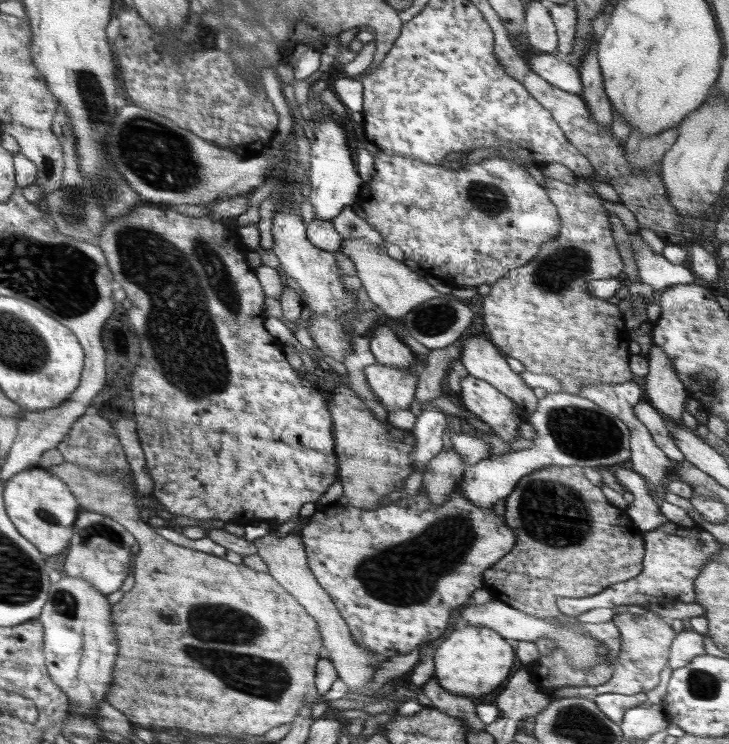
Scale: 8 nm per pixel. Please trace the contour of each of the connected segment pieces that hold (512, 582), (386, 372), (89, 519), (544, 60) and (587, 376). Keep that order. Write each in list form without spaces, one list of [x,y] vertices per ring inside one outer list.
[[[546,466],[540,468],[524,478],[520,478],[516,488],[506,497],[506,508],[504,521],[506,526],[510,527],[516,533],[516,544],[510,549],[510,552],[503,556],[498,562],[495,562],[488,570],[483,572],[483,588],[490,592],[492,598],[500,598],[508,603],[508,606],[516,610],[524,611],[528,615],[538,617],[553,617],[560,614],[556,599],[558,597],[584,598],[602,592],[602,590],[612,586],[617,582],[630,580],[640,574],[643,569],[643,556],[645,553],[645,544],[642,537],[642,531],[635,526],[632,519],[628,516],[627,510],[622,507],[612,506],[606,499],[604,491],[600,487],[590,483],[584,475],[582,467],[578,466]]]
[[[375,362],[366,366],[362,372],[366,376],[368,388],[390,413],[396,410],[409,410],[415,399],[420,366],[417,365],[414,370],[396,370]]]
[[[84,511],[79,513],[76,522],[73,526],[74,534],[70,539],[70,544],[66,548],[65,552],[68,552],[66,556],[66,562],[60,566],[60,570],[63,574],[68,576],[74,576],[74,578],[82,578],[86,582],[90,582],[102,596],[108,596],[112,592],[119,591],[126,576],[130,574],[130,555],[135,553],[137,548],[137,542],[132,533],[128,532],[122,524],[112,520],[112,518],[92,511]]]
[[[555,53],[532,56],[526,64],[546,82],[562,90],[575,95],[582,92],[582,79],[578,67],[565,62]]]
[[[544,175],[544,180],[546,181],[545,192],[552,202],[552,205],[557,209],[557,214],[560,218],[560,230],[553,240],[548,240],[542,244],[538,254],[536,254],[532,260],[528,261],[528,263],[524,263],[524,265],[518,268],[510,270],[508,274],[492,284],[490,293],[488,293],[488,296],[485,296],[484,301],[482,302],[482,308],[484,309],[484,324],[486,325],[487,330],[485,335],[505,356],[520,361],[524,367],[526,367],[526,370],[536,374],[546,373],[554,375],[560,381],[562,390],[570,394],[578,395],[578,391],[580,391],[582,385],[594,383],[622,384],[628,382],[634,376],[632,371],[630,371],[628,364],[628,359],[631,356],[628,349],[631,342],[631,330],[626,328],[622,314],[616,305],[611,304],[608,299],[598,298],[586,291],[588,282],[617,277],[618,274],[624,270],[622,259],[620,258],[618,248],[616,248],[614,242],[614,236],[612,236],[612,224],[610,224],[609,212],[602,206],[603,199],[599,194],[596,194],[595,188],[593,188],[593,184],[591,184],[591,180],[587,180],[586,177],[576,176],[573,184],[567,184],[566,182],[555,180],[554,178],[548,178],[546,175]]]

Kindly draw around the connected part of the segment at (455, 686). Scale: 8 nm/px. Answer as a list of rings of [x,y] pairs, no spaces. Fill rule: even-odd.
[[[461,622],[463,628],[449,629],[449,635],[444,641],[438,643],[434,654],[434,678],[449,693],[457,696],[478,698],[491,693],[511,674],[514,662],[518,660],[517,654],[500,633],[482,625],[474,626]]]

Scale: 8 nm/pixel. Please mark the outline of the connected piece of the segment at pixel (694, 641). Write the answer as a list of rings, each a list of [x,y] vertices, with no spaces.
[[[684,628],[672,641],[667,667],[672,671],[683,668],[702,654],[706,654],[703,634]]]

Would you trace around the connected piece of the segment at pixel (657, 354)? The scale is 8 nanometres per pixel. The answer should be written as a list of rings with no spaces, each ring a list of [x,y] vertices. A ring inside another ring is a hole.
[[[652,344],[646,356],[649,362],[649,372],[646,377],[648,402],[663,416],[664,420],[682,425],[682,412],[686,388],[672,367],[672,359],[662,352],[662,349]]]

